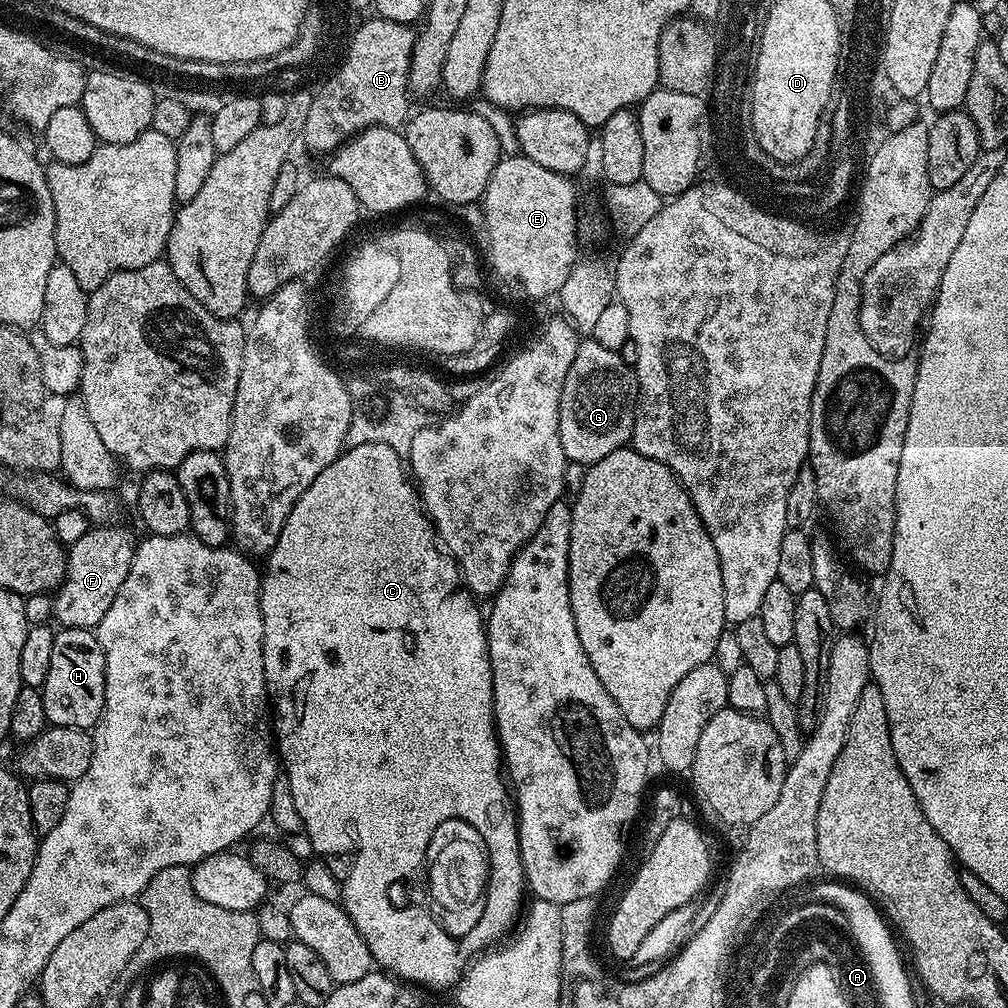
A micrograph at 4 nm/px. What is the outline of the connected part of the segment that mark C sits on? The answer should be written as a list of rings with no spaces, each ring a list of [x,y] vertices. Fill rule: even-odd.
[[[371,442],[353,443],[347,450],[340,453],[340,456],[330,466],[326,466],[326,470],[322,470],[322,474],[318,474],[318,478],[314,478],[314,482],[310,482],[310,486],[302,494],[302,498],[298,498],[298,502],[290,510],[290,514],[286,518],[286,522],[282,526],[282,534],[278,534],[278,542],[268,553],[262,564],[262,575],[260,578],[260,609],[264,615],[264,677],[268,683],[268,699],[270,701],[270,712],[274,717],[274,744],[278,749],[279,759],[282,761],[283,775],[287,776],[290,782],[290,794],[294,798],[294,810],[298,810],[300,822],[302,825],[303,835],[308,835],[308,840],[312,843],[312,848],[321,857],[328,856],[352,856],[356,852],[356,861],[348,868],[348,877],[342,880],[342,907],[344,913],[352,919],[354,926],[358,930],[358,934],[362,934],[362,938],[366,942],[366,946],[370,946],[370,954],[373,961],[383,971],[405,981],[411,982],[416,986],[423,986],[425,989],[431,988],[448,988],[459,984],[460,977],[465,968],[468,967],[470,961],[481,950],[487,949],[489,946],[495,945],[497,942],[503,941],[515,929],[518,921],[522,916],[522,905],[525,903],[526,897],[526,881],[524,879],[524,867],[522,866],[522,858],[520,857],[520,843],[518,842],[518,830],[516,829],[516,809],[514,807],[513,797],[510,795],[509,785],[506,783],[506,773],[502,767],[502,753],[500,750],[500,739],[496,736],[496,718],[492,715],[492,667],[490,666],[490,658],[488,657],[488,634],[486,631],[486,620],[482,615],[482,608],[478,605],[477,597],[473,596],[464,586],[464,581],[460,579],[460,567],[453,557],[449,556],[447,551],[438,543],[436,529],[432,527],[431,520],[424,512],[420,502],[419,495],[414,487],[413,481],[410,479],[409,473],[406,471],[405,465],[402,463],[402,456],[397,449],[390,447],[388,444],[373,444]],[[456,815],[464,816],[468,821],[472,821],[475,829],[482,834],[482,839],[487,843],[487,847],[491,849],[491,887],[486,892],[488,908],[485,911],[486,923],[476,928],[472,932],[472,937],[463,942],[454,942],[453,939],[447,939],[437,929],[435,925],[431,925],[426,918],[418,918],[412,912],[404,912],[396,909],[393,897],[390,895],[390,889],[394,882],[398,882],[398,878],[402,878],[410,874],[421,863],[421,855],[426,850],[426,846],[430,842],[430,833],[438,826],[438,822],[445,820],[445,817],[453,818]]]

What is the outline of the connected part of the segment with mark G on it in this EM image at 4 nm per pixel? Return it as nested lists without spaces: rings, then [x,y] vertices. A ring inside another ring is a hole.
[[[595,338],[581,339],[570,374],[562,386],[558,430],[564,457],[573,465],[587,466],[614,454],[632,438],[638,389],[633,369],[615,352]]]

